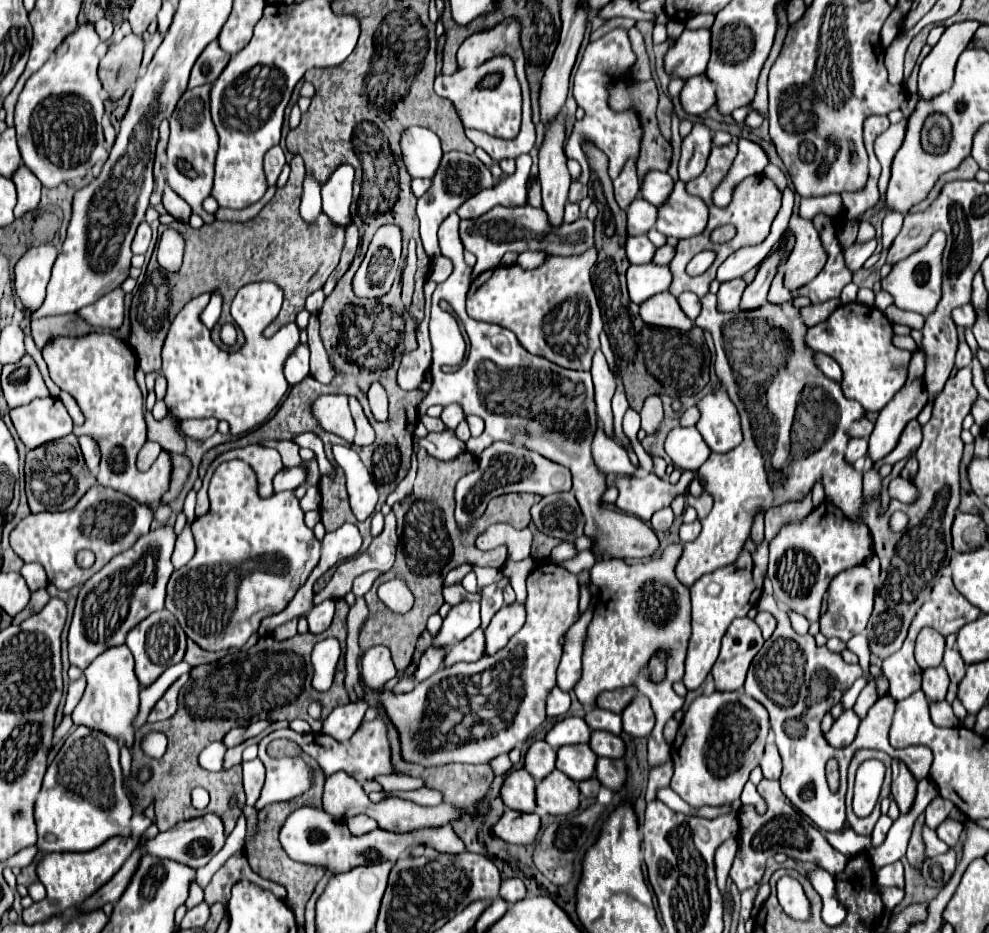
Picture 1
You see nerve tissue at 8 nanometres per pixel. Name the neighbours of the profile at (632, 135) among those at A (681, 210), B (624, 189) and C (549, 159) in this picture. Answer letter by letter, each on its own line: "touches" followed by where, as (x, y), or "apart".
A: apart
B: touches (623, 167)
C: touches (564, 151)

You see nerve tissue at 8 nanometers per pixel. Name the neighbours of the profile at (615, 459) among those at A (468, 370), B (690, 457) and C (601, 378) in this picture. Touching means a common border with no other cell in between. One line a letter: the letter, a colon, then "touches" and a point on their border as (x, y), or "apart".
A: touches (591, 453)
B: apart
C: touches (603, 428)

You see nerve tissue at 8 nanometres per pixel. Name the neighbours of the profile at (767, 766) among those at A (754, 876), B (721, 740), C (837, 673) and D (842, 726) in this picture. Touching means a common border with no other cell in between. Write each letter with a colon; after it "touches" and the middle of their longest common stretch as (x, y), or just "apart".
A: touches (771, 779)
B: touches (764, 747)
C: touches (779, 753)
D: apart

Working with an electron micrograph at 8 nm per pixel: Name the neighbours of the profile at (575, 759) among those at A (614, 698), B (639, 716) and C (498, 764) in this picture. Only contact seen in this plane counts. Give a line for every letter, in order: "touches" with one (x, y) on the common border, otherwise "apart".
A: apart
B: apart
C: apart

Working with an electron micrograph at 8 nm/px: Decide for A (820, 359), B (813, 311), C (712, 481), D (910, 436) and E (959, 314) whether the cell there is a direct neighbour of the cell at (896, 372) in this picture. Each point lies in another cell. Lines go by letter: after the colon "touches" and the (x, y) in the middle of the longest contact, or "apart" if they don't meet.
A: touches (833, 360)
B: touches (825, 319)
C: touches (850, 398)
D: apart
E: apart

